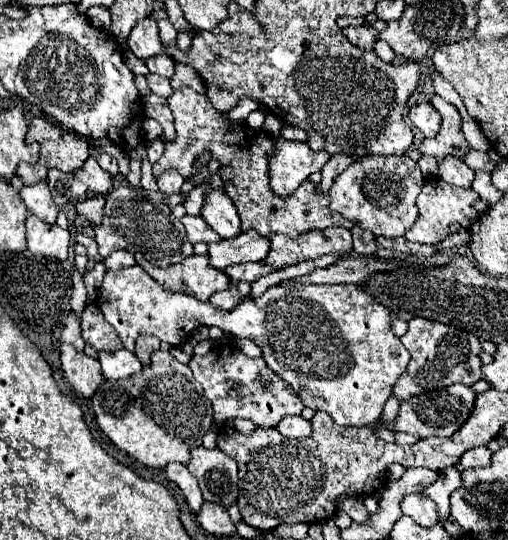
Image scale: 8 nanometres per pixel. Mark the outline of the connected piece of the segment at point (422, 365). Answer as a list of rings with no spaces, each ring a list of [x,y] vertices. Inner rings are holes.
[[[413,318],[409,322],[409,328],[405,336],[399,338],[401,344],[409,350],[411,360],[407,370],[401,374],[401,378],[393,386],[393,396],[399,402],[405,402],[417,394],[423,394],[425,390],[439,390],[453,382],[461,384],[475,384],[483,378],[481,372],[481,342],[471,332],[459,330],[449,324],[441,324],[427,318]]]

